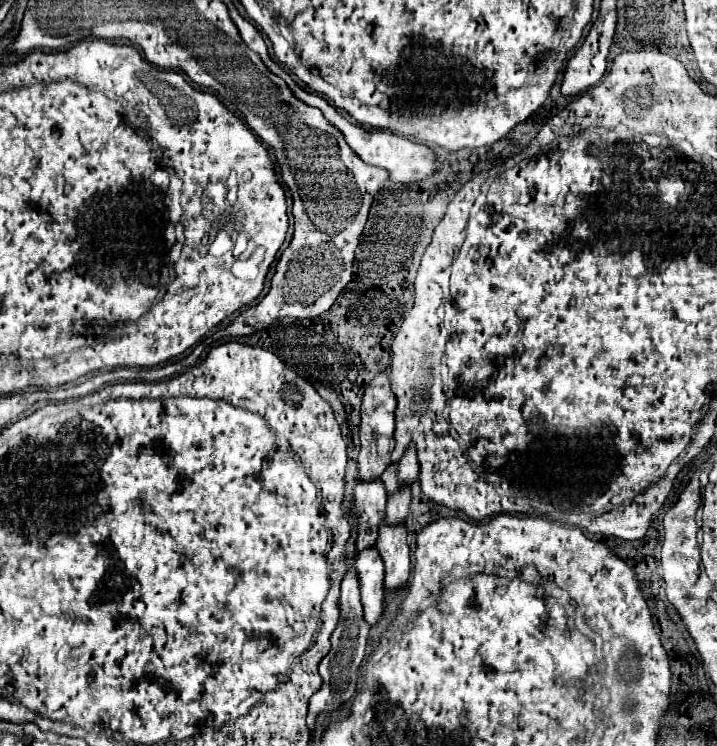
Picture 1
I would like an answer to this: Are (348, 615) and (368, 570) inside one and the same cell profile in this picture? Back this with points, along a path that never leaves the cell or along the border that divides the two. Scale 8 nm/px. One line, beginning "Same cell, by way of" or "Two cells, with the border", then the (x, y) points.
Two cells, with the border (354, 558), (354, 565), (356, 566), (360, 578), (361, 602), (363, 603), (364, 615), (367, 619), (367, 622), (372, 627)

